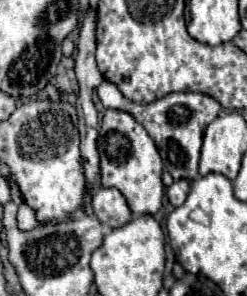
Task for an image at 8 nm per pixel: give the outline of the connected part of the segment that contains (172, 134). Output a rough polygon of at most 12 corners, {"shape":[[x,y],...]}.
{"shape":[[104,81],[106,109],[130,113],[154,139],[164,169],[198,177],[204,131],[222,109],[204,93],[126,99]]}

